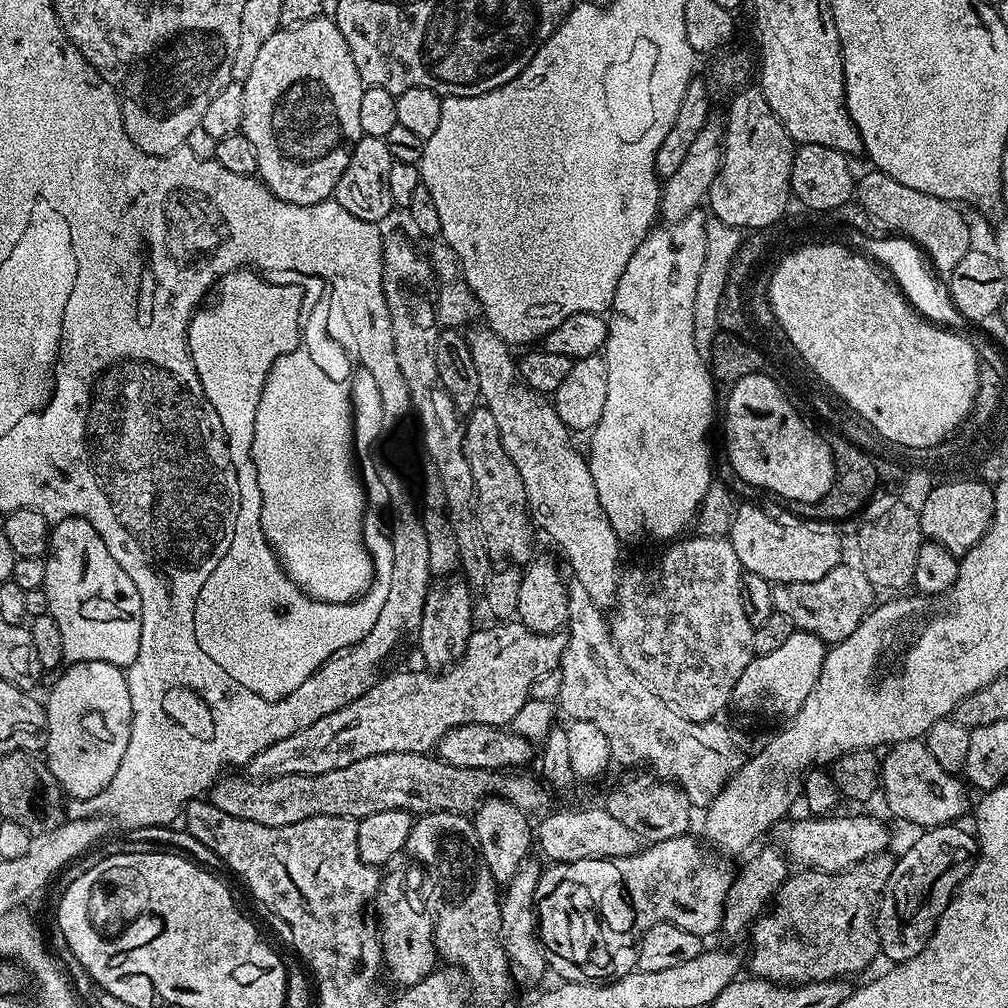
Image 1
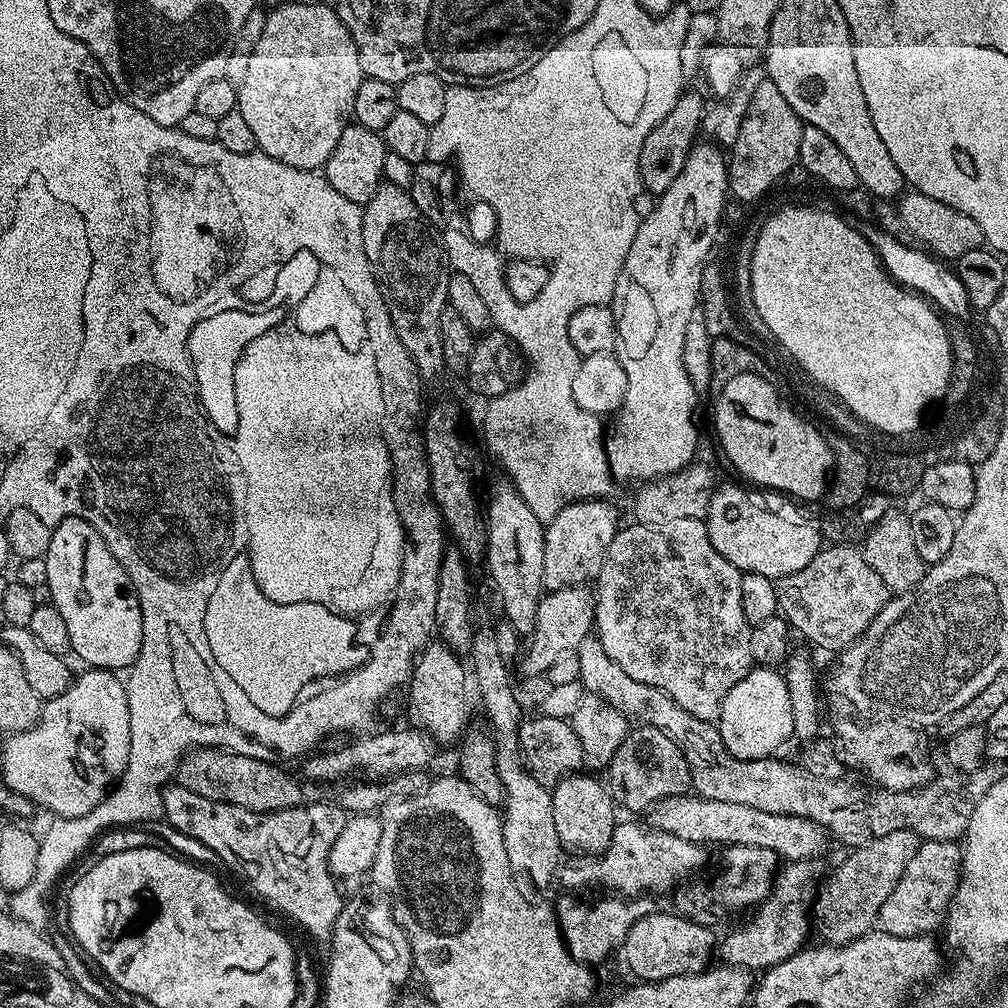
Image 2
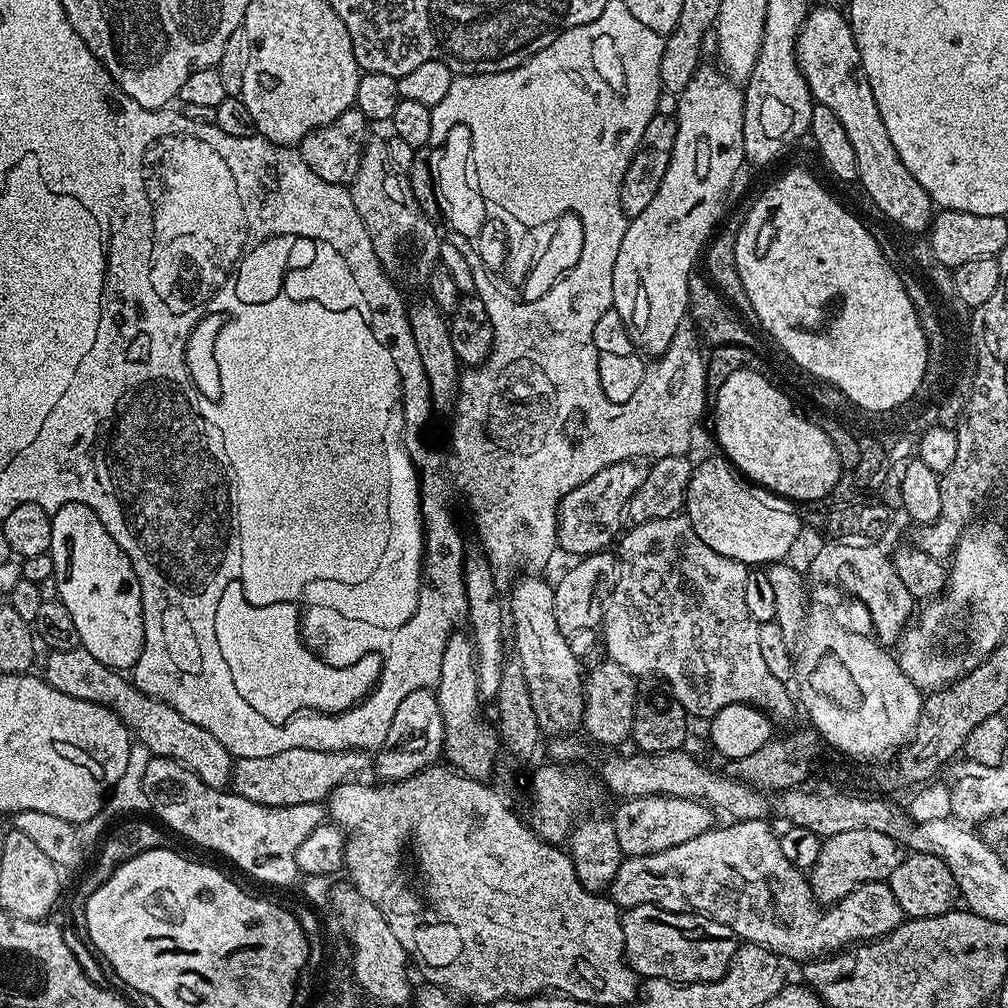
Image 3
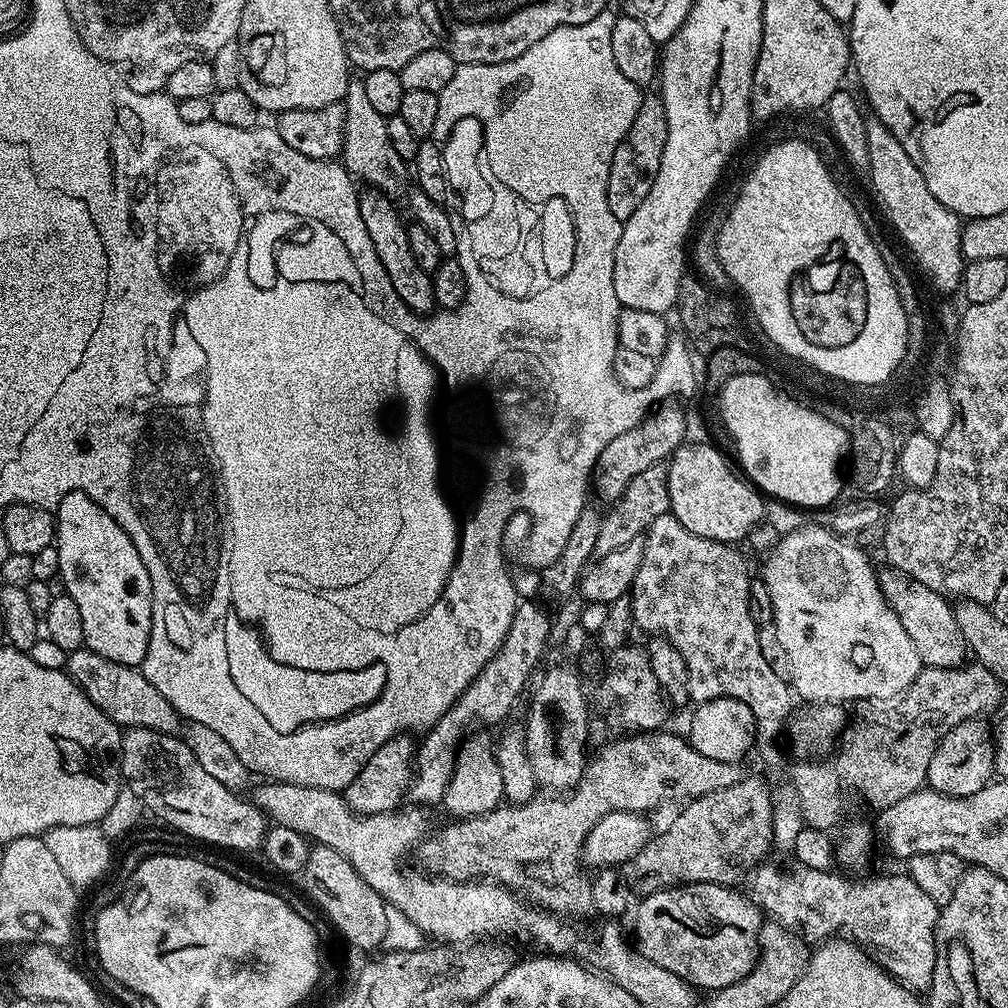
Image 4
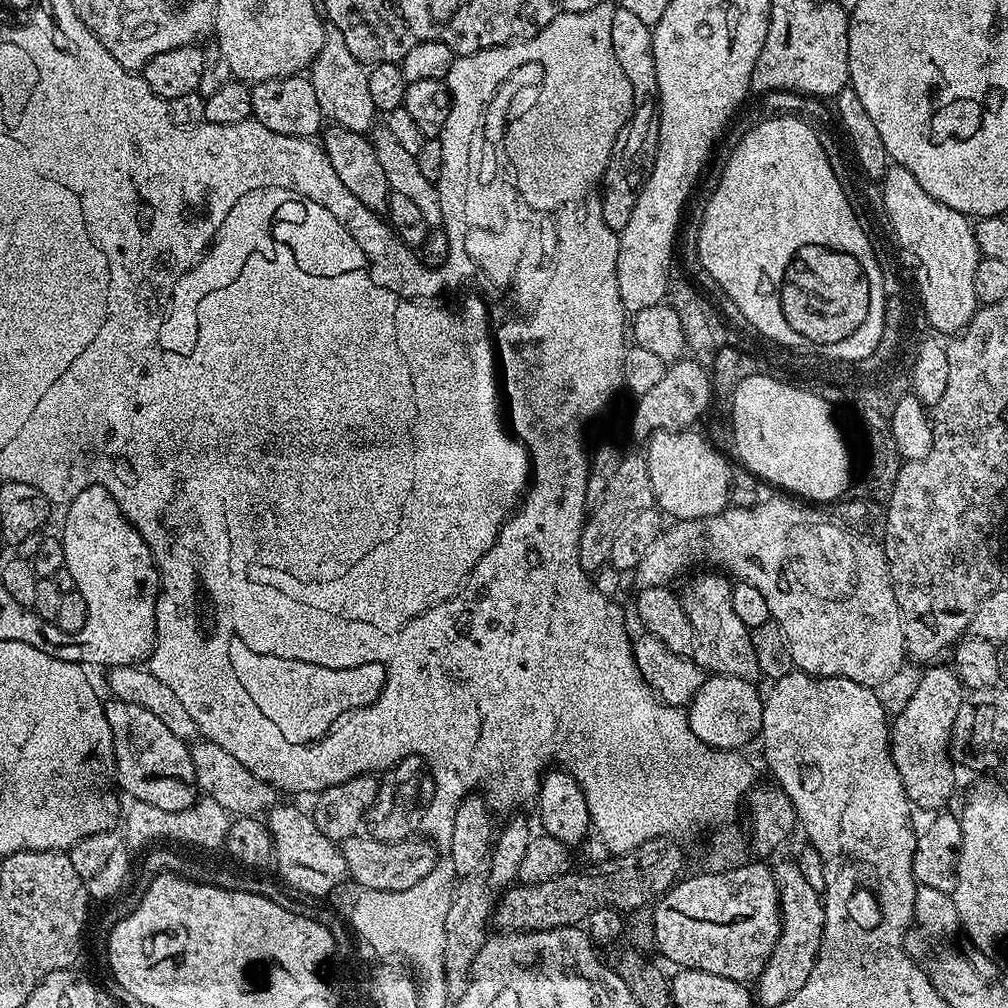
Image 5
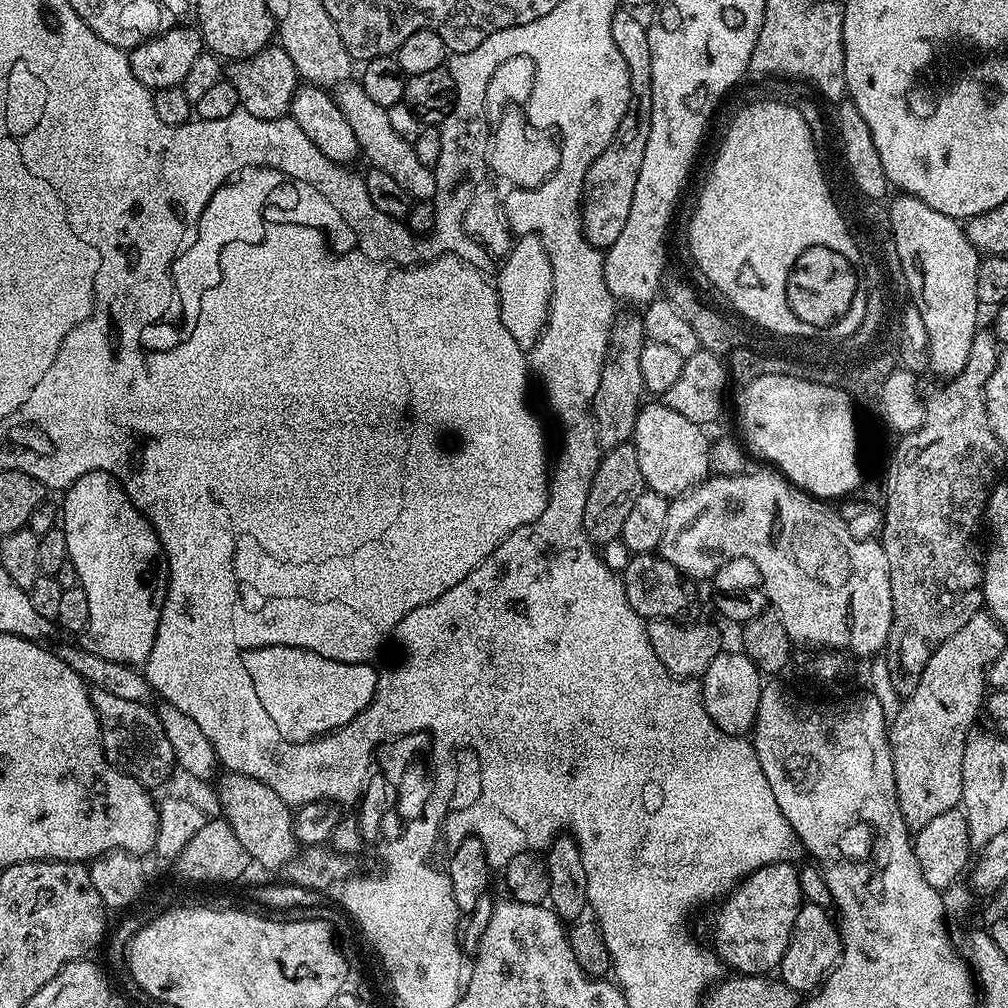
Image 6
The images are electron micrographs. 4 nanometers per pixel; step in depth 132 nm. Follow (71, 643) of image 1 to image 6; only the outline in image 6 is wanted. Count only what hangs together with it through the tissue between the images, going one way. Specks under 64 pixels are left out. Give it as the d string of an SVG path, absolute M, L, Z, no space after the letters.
M91 472L82 478L73 480L70 487L63 493L64 496L64 521L62 527L64 529L64 537L66 538L66 550L70 563L76 571L76 579L79 587L83 588L86 598L90 601L90 622L86 639L88 639L87 647L94 654L98 654L102 658L110 658L119 664L131 664L133 666L143 666L150 658L150 650L154 646L154 638L158 630L158 622L162 614L162 606L164 605L164 595L168 593L168 561L164 558L164 551L160 545L158 534L148 524L145 516L140 515L140 511L130 502L130 498L120 483L108 472Z

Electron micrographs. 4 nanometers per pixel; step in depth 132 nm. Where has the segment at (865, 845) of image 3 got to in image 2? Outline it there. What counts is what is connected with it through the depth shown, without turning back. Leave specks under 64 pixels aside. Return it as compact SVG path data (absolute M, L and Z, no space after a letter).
M813 858L810 860L794 860L788 863L785 863L783 865L782 871L779 873L779 875L775 878L775 884L772 887L772 892L769 893L767 897L763 900L763 903L759 905L755 909L756 916L752 916L749 918L748 921L745 922L744 925L741 926L741 928L736 928L733 930L732 933L729 934L728 937L724 940L724 945L719 945L718 948L718 956L720 959L720 956L725 965L731 966L733 968L746 968L749 970L757 970L756 968L760 968L759 970L767 970L769 968L773 968L775 964L778 962L782 962L786 958L790 958L792 955L794 955L796 952L800 951L801 948L805 947L809 943L808 940L808 916L810 920L810 909L813 907L814 901L818 895L818 889L821 887L822 884L822 876L820 880L820 863L821 861L819 859Z

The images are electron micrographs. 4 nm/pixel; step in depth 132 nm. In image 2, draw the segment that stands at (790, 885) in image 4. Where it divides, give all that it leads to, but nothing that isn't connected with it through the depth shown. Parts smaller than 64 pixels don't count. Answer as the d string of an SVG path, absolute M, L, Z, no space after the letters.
M617 823L608 847L599 853L598 858L584 854L576 858L580 860L572 860L568 865L565 863L559 869L558 880L561 880L568 888L584 888L587 884L605 884L608 887L605 889L611 890L613 893L625 898L635 898L641 894L660 892L663 888L668 888L671 884L678 883L679 880L685 879L684 881L687 881L689 879L687 876L691 872L696 872L703 866L705 849L701 845L694 842L686 842L669 832L657 832L655 828L641 824Z

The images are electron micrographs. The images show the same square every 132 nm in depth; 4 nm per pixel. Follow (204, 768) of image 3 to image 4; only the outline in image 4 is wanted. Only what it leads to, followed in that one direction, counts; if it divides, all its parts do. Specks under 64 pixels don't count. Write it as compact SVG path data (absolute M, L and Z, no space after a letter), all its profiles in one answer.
M87 646L79 648L77 652L67 653L66 671L69 678L84 691L86 698L106 714L121 729L149 728L155 732L176 734L181 731L182 717L179 712L154 690L154 686L148 681L139 667L131 664L119 664L110 662L110 658L102 658L102 654L92 652Z

